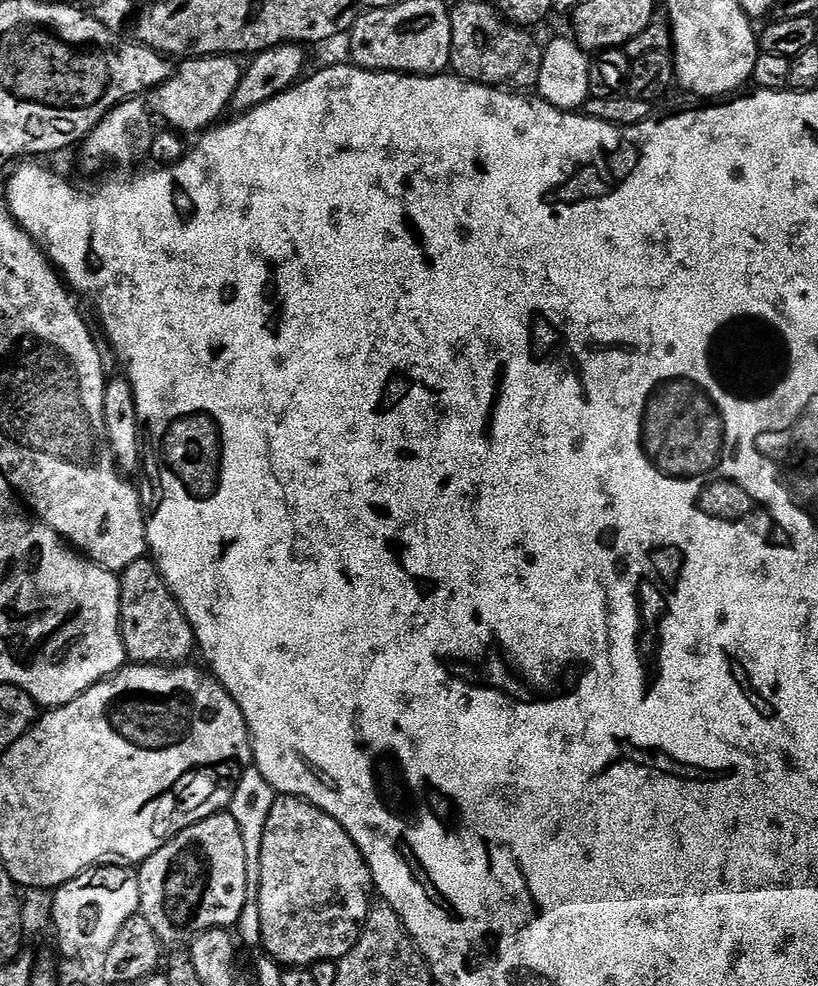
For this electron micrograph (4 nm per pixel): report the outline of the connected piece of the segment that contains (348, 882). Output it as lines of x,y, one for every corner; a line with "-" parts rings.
277,795
274,806
270,806
270,818
266,818
266,830
258,838
258,844
260,844
260,889
256,888
254,893
258,900
258,913
261,914
260,944
263,951
281,966
311,966
320,960
339,962
358,942
360,931
363,930
368,917
368,909
374,900
372,875
364,855
358,850
358,846
354,846
350,834
346,834
346,830
342,830
340,823
330,818
330,814
314,807
308,800
302,800
299,796

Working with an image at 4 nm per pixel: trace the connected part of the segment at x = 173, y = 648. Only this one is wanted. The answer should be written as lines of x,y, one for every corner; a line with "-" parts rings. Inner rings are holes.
151,559
135,560
119,573
120,633
129,661
180,666
196,648
196,635

